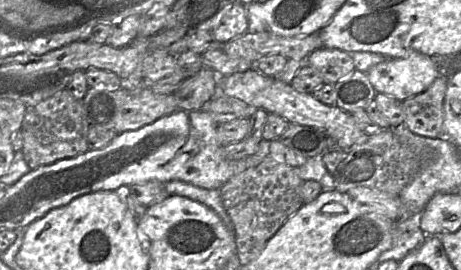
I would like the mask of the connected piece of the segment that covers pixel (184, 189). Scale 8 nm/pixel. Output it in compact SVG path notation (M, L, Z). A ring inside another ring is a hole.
M178 180L166 182L165 185L170 195L184 196L207 206L228 228L232 229L232 222L223 206L219 189L205 189Z

